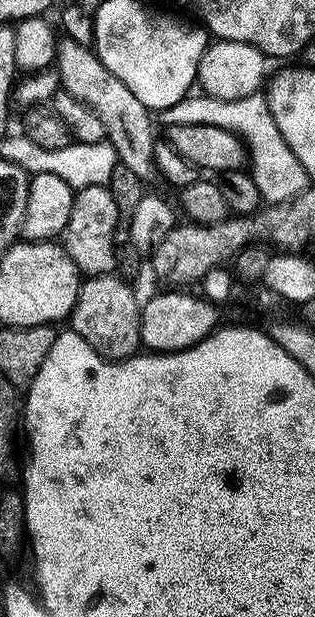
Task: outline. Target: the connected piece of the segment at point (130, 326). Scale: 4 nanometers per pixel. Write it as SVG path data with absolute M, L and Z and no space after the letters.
M113 274L87 278L80 286L78 305L72 311L70 329L108 362L129 362L142 347L142 303L126 282Z

